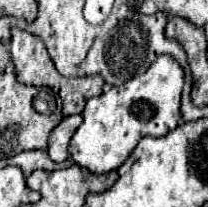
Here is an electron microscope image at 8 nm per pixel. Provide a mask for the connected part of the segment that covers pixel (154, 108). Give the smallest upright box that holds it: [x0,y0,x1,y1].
[69,56,183,174]

